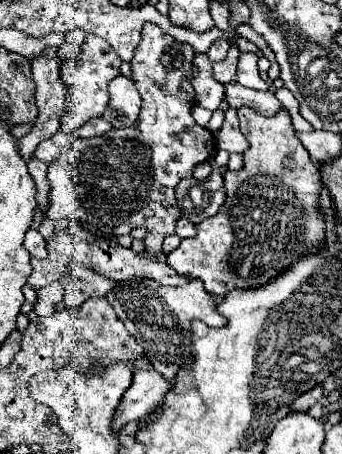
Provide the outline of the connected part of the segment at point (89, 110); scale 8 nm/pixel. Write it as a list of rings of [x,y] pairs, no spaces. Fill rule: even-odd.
[[[87,35],[85,43],[81,45],[81,57],[78,60],[69,59],[62,62],[61,75],[63,81],[69,89],[69,99],[67,102],[67,113],[61,121],[61,129],[67,131],[69,135],[75,135],[77,129],[81,125],[85,125],[91,119],[97,119],[103,115],[105,107],[109,105],[109,91],[107,85],[111,79],[121,75],[121,59],[117,57],[117,53],[113,51],[113,47],[109,47],[109,43],[99,37],[99,35]]]

